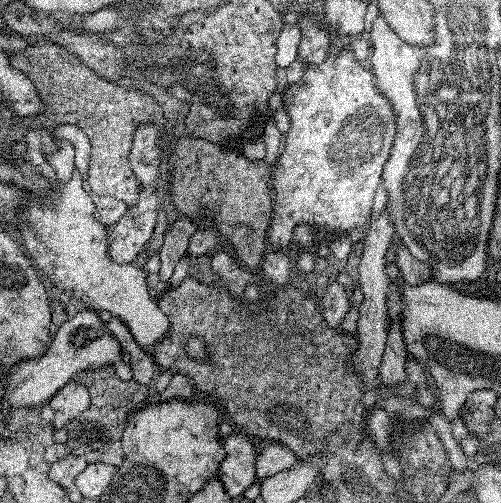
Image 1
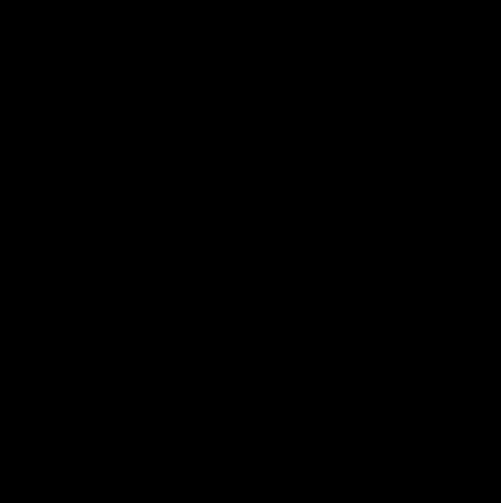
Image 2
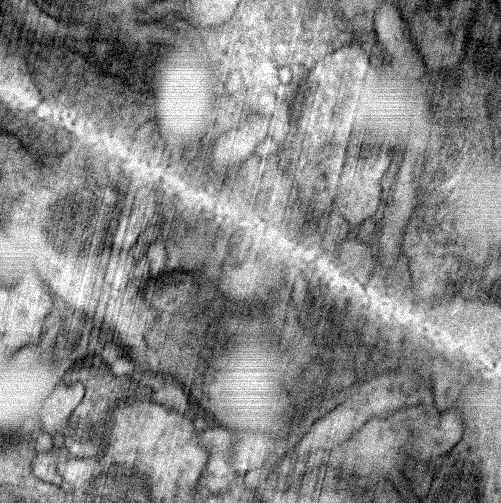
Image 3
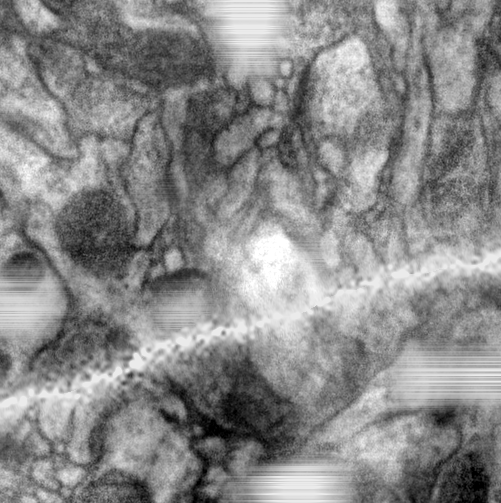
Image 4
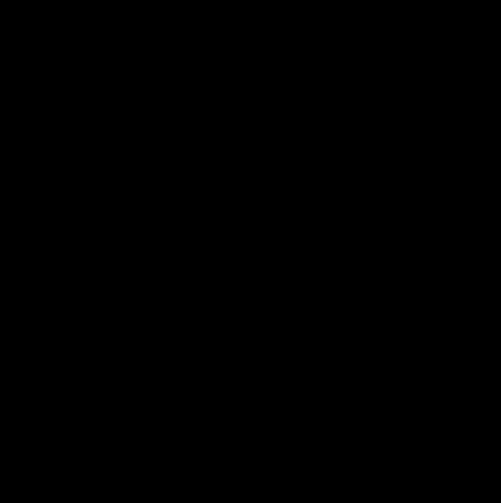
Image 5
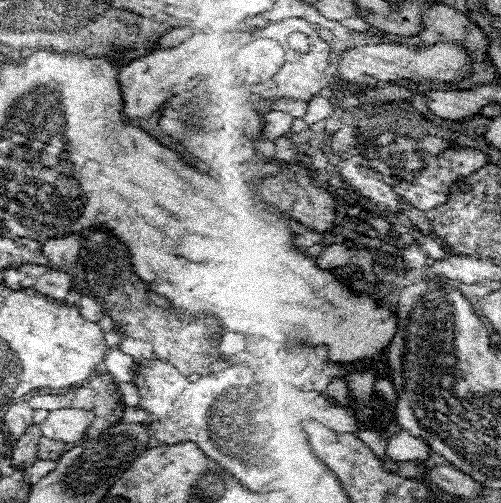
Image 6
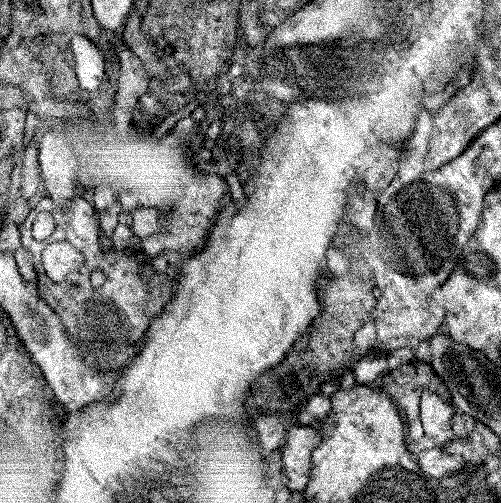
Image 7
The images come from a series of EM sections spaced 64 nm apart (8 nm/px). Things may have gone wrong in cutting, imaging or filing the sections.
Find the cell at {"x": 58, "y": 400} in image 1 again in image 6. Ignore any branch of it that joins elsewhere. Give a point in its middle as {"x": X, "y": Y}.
{"x": 68, "y": 426}

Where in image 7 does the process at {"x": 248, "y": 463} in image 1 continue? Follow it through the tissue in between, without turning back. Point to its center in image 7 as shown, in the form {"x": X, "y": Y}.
{"x": 304, "y": 441}

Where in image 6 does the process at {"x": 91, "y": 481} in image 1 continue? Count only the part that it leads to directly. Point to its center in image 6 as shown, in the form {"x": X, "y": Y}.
{"x": 18, "y": 416}

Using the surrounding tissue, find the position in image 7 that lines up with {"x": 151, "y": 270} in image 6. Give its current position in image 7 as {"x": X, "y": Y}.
{"x": 273, "y": 346}

